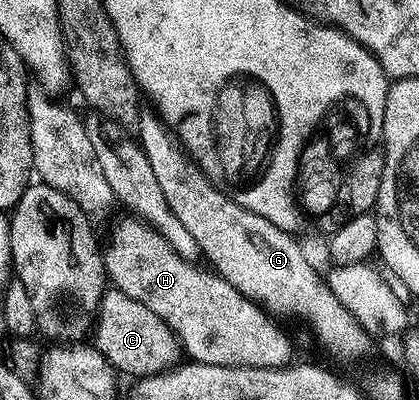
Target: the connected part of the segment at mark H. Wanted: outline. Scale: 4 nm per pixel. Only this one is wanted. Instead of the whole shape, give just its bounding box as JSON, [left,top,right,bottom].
[103,217,292,367]

